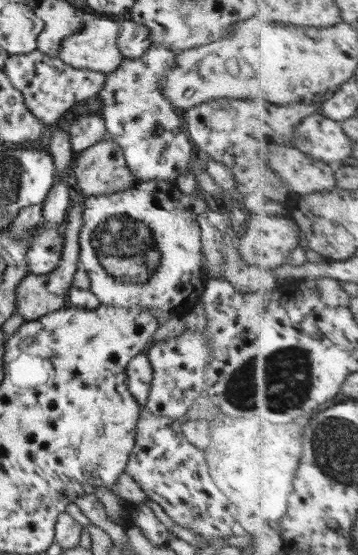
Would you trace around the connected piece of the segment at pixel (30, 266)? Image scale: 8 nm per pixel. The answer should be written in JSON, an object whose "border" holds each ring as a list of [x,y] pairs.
{"border":[[[47,225],[34,238],[26,252],[26,271],[28,275],[48,275],[58,267],[64,243],[58,225]]]}

